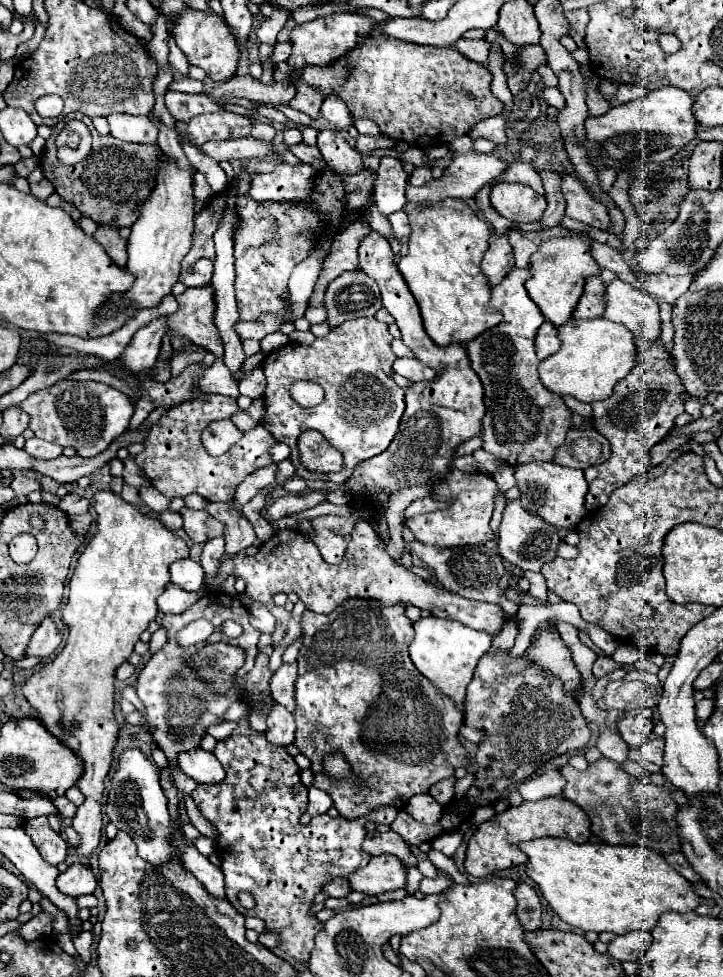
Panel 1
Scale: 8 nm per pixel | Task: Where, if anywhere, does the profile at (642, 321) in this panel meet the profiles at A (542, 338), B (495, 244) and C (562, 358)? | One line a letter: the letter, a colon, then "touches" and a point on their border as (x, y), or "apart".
A: apart
B: apart
C: touches (621, 325)

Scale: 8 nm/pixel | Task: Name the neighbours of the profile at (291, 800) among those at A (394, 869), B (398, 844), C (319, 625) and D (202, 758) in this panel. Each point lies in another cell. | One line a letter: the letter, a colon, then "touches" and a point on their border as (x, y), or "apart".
A: touches (358, 869)
B: touches (361, 844)
C: touches (353, 818)
D: touches (223, 769)

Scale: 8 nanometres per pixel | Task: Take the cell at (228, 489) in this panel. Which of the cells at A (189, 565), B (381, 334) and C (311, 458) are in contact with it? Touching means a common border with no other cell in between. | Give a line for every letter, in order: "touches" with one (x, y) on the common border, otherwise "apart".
A: apart
B: touches (268, 431)
C: apart

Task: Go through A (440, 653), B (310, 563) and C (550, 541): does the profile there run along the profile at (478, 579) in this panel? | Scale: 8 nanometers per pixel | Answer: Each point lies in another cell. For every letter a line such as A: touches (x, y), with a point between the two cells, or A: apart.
A: apart
B: touches (467, 597)
C: touches (499, 553)

